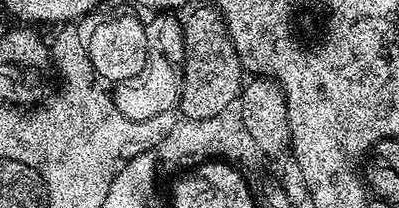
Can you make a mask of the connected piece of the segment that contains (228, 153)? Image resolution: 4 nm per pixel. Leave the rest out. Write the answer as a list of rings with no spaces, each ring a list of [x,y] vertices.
[[[234,102],[216,116],[207,117],[203,121],[176,119],[173,127],[159,141],[155,151],[160,167],[165,170],[179,170],[175,172],[191,170],[205,162],[218,160],[238,164],[244,171],[252,172],[251,170],[257,169],[259,162],[263,160],[253,136],[245,126],[239,102]]]

